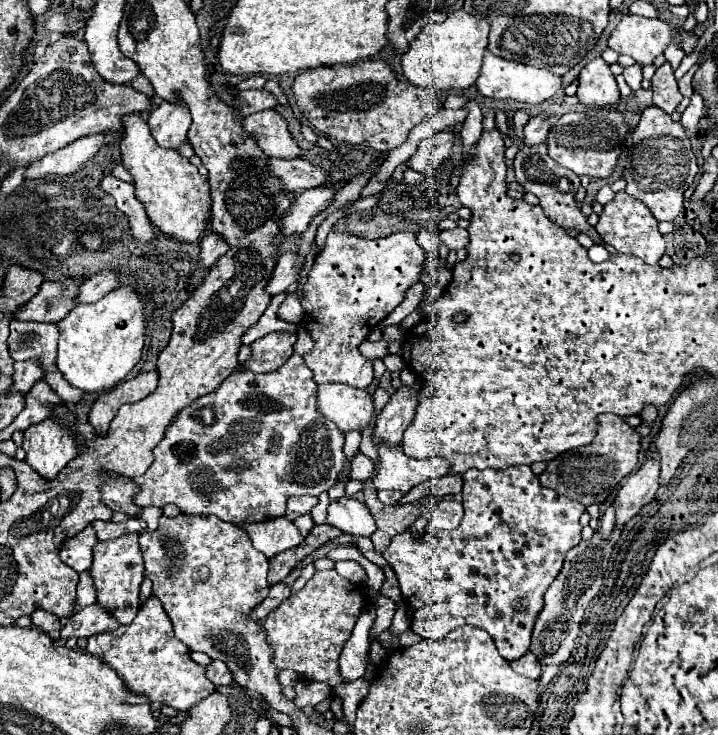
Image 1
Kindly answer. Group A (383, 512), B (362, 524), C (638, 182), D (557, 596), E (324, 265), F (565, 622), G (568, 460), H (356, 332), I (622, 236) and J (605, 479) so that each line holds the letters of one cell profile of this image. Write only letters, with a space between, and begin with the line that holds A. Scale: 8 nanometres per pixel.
A
B
C
D F
E H
G J
I

